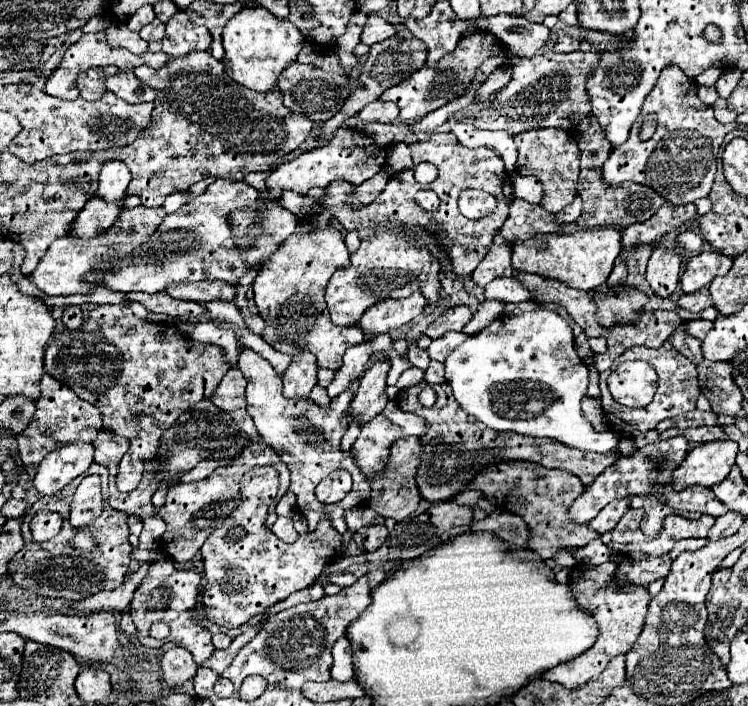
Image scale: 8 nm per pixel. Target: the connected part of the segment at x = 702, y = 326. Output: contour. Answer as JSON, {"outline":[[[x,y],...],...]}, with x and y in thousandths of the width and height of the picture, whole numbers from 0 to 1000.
{"outline":[[[921,453],[921,456],[916,456],[916,467],[918,467],[918,473],[924,473],[926,479],[934,479],[934,482],[943,482],[943,476],[945,476],[945,470],[951,467],[951,456],[945,456],[945,453]]]}

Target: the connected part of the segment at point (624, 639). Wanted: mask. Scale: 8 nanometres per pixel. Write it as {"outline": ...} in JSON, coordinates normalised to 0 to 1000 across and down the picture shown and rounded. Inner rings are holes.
{"outline":[[[822,796],[787,802],[786,806],[779,809],[778,816],[777,805],[785,805],[785,802],[779,802],[779,799],[766,802],[761,830],[769,850],[774,853],[774,858],[798,878],[801,901],[798,901],[795,912],[782,926],[777,926],[771,935],[763,935],[758,941],[747,941],[747,943],[731,949],[723,958],[726,963],[747,966],[755,975],[774,975],[777,969],[787,966],[793,958],[801,958],[811,946],[817,932],[822,932],[828,926],[838,926],[838,921],[844,921],[844,915],[849,912],[849,907],[852,907],[852,901],[860,890],[860,878],[862,878],[862,870],[865,870],[865,856],[870,850],[865,833],[860,833],[860,830],[825,834],[825,827],[820,822],[825,809]]]}

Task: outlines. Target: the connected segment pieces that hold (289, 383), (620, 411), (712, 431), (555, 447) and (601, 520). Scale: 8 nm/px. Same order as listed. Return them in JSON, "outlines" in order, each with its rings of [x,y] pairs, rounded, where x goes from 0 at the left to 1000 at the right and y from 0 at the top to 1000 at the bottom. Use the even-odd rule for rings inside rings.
{"outlines":[[[[400,496],[378,530],[378,558],[384,564],[410,564],[424,544],[424,513],[413,496]]],[[[892,482],[886,484],[881,493],[870,496],[870,493],[862,493],[862,490],[846,490],[841,493],[836,501],[830,501],[820,518],[828,518],[833,513],[841,510],[841,501],[846,501],[849,510],[862,510],[868,513],[876,524],[878,524],[878,533],[881,533],[881,541],[878,541],[878,555],[876,555],[876,564],[870,567],[870,572],[865,572],[865,578],[838,578],[838,575],[830,575],[820,567],[814,550],[811,550],[811,535],[814,530],[820,527],[811,524],[811,527],[803,527],[803,535],[801,535],[801,544],[803,544],[803,572],[806,572],[806,581],[814,592],[817,601],[828,601],[828,598],[838,598],[838,601],[862,601],[865,609],[873,609],[884,595],[889,592],[902,592],[908,586],[916,586],[921,581],[929,578],[929,569],[932,569],[932,561],[934,561],[934,541],[932,541],[932,518],[926,516],[924,507],[916,507],[913,501],[908,501],[905,496],[900,496],[900,487]]],[[[937,603],[937,606],[918,606],[918,609],[908,609],[908,606],[894,606],[889,612],[878,612],[876,609],[876,623],[889,623],[889,620],[900,620],[900,618],[916,618],[921,626],[951,626],[959,620],[972,620],[961,603]],[[894,615],[894,618],[892,618]]],[[[560,541],[557,547],[536,552],[531,558],[531,567],[539,567],[539,581],[563,589],[571,603],[571,612],[563,618],[566,643],[563,643],[563,657],[557,663],[555,680],[557,680],[563,705],[568,705],[574,711],[592,711],[592,708],[608,705],[614,697],[627,691],[627,686],[632,683],[632,677],[640,669],[646,669],[648,663],[662,660],[667,654],[705,652],[705,654],[723,657],[729,663],[758,666],[758,669],[774,674],[782,688],[787,688],[787,683],[793,683],[793,677],[798,677],[798,671],[803,671],[803,666],[809,666],[811,660],[817,660],[825,652],[825,640],[814,640],[814,643],[779,640],[779,637],[758,635],[750,626],[734,623],[734,620],[710,620],[710,618],[699,618],[691,612],[654,609],[648,601],[643,601],[616,584],[616,578],[611,575],[611,567],[606,564],[603,547],[598,541],[579,547],[587,561],[587,567],[584,567],[587,572],[582,572],[576,578],[566,578],[557,569],[557,558],[568,547],[571,547],[571,541]]],[[[830,705],[830,708],[820,708],[814,711],[790,739],[787,739],[787,748],[806,756],[806,754],[814,754],[825,745],[825,739],[830,737],[830,731],[836,728],[838,722],[838,708]]]]}

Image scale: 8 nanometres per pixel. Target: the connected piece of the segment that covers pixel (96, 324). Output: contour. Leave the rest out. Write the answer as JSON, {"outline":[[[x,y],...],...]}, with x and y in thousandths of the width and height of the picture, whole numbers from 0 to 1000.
{"outline":[[[138,431],[119,442],[114,459],[100,467],[76,476],[60,496],[60,524],[92,547],[111,567],[119,567],[138,584],[138,606],[172,623],[172,637],[159,657],[156,691],[162,697],[180,694],[189,671],[191,652],[202,652],[210,643],[210,626],[215,615],[269,564],[282,561],[295,535],[306,524],[298,493],[287,487],[271,487],[247,482],[234,459],[226,456],[194,456],[178,448],[170,431]]]}

